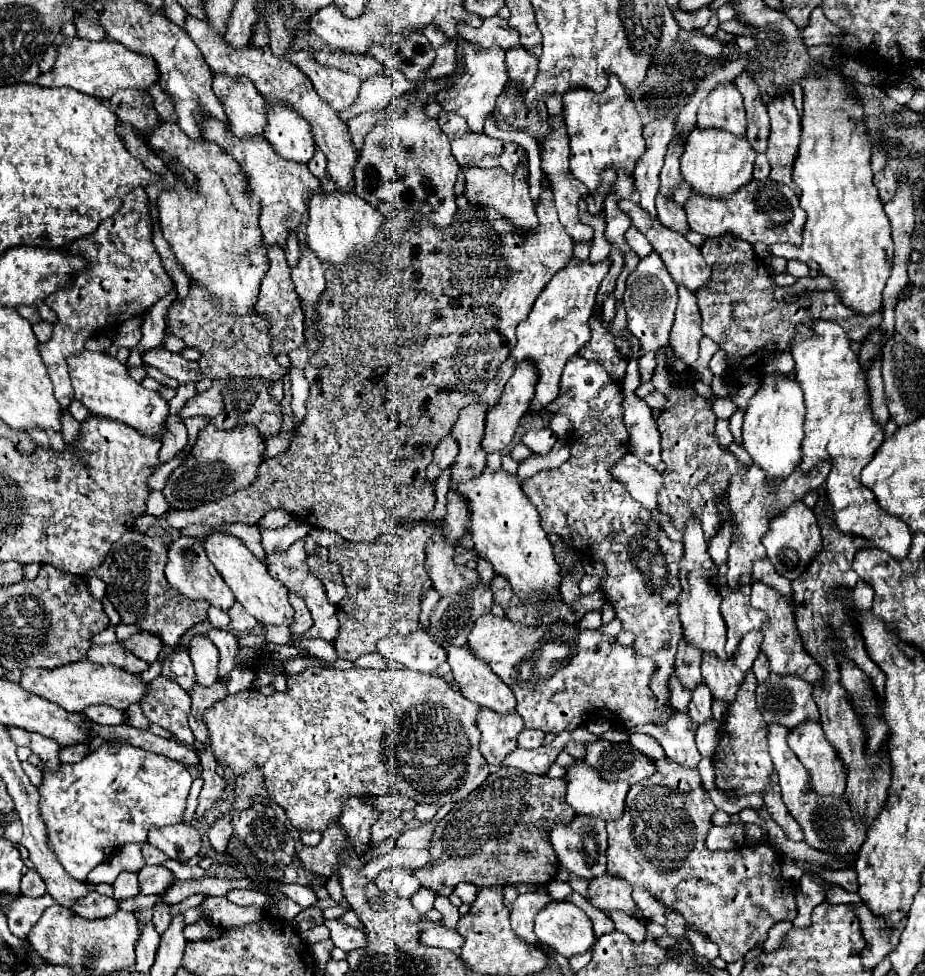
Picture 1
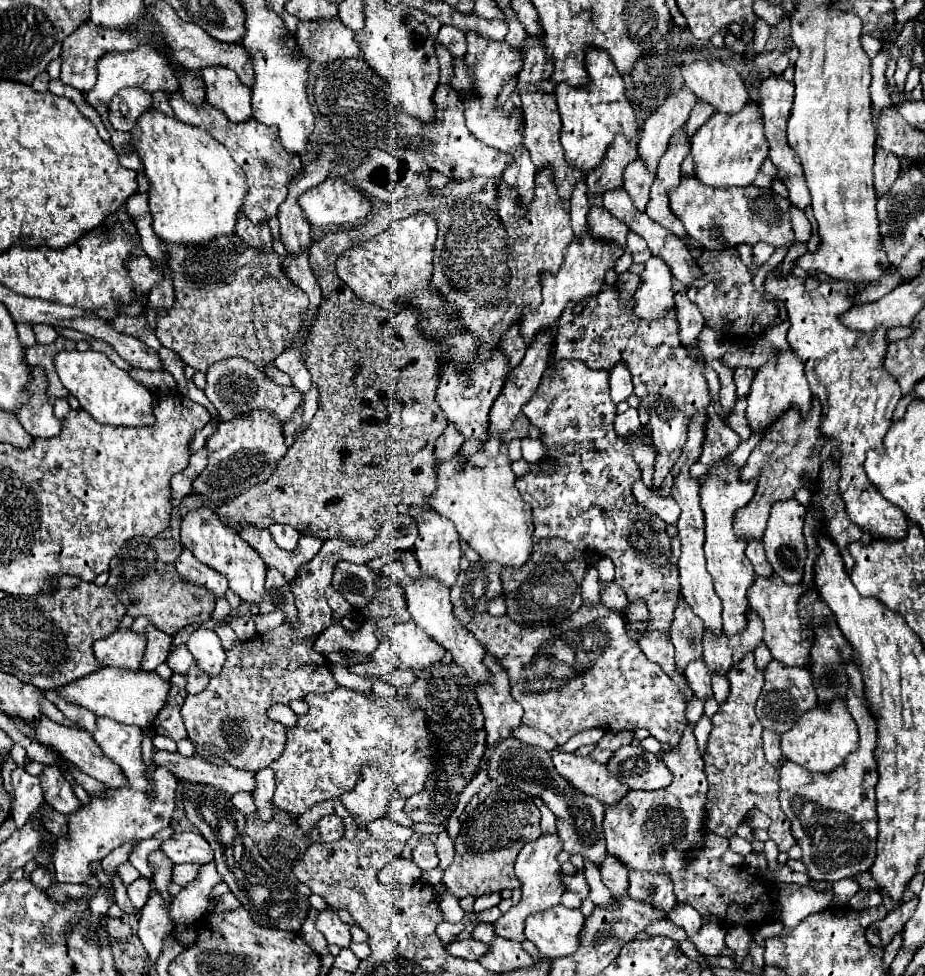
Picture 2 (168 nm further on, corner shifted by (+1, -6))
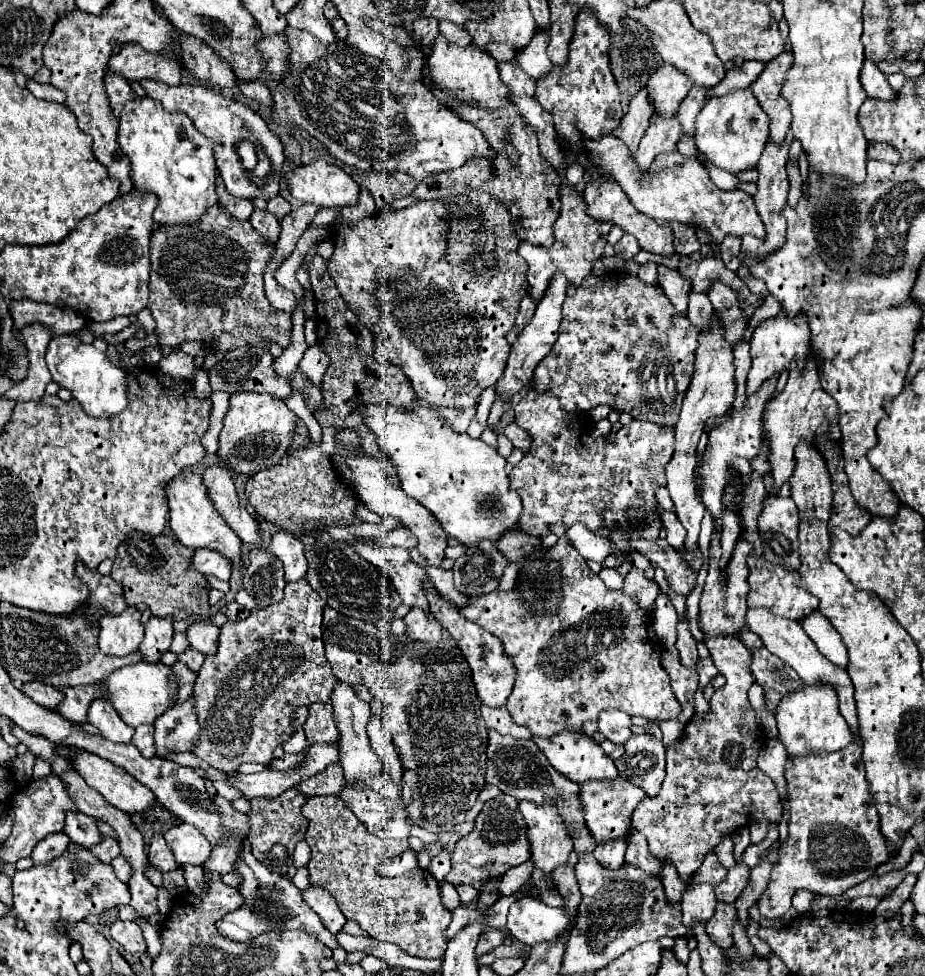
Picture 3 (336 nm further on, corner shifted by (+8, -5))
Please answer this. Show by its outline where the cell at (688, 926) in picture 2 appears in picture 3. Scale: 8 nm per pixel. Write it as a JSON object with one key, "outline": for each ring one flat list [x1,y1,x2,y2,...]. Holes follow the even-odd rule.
{"outline":[[672,864,662,866,660,880,664,884,664,890,666,890,668,898,672,898,672,902,680,902,682,894,684,894,684,888,686,888,686,882,680,880,680,876,678,876,678,872,676,872,676,868]]}

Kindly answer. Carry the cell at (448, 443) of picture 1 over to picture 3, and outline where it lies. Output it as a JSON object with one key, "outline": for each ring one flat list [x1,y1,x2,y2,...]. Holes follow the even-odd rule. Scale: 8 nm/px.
{"outline":[[476,406,472,408,438,408,438,412,442,414,442,418,456,430,456,432,466,432,470,420,476,416]]}

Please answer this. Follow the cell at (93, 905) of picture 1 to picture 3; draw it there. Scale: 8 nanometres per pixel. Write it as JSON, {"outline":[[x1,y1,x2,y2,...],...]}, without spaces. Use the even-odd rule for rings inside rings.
{"outline":[[114,922,110,926,112,938,128,952,146,952,146,940,142,936,142,928,136,922]]}

